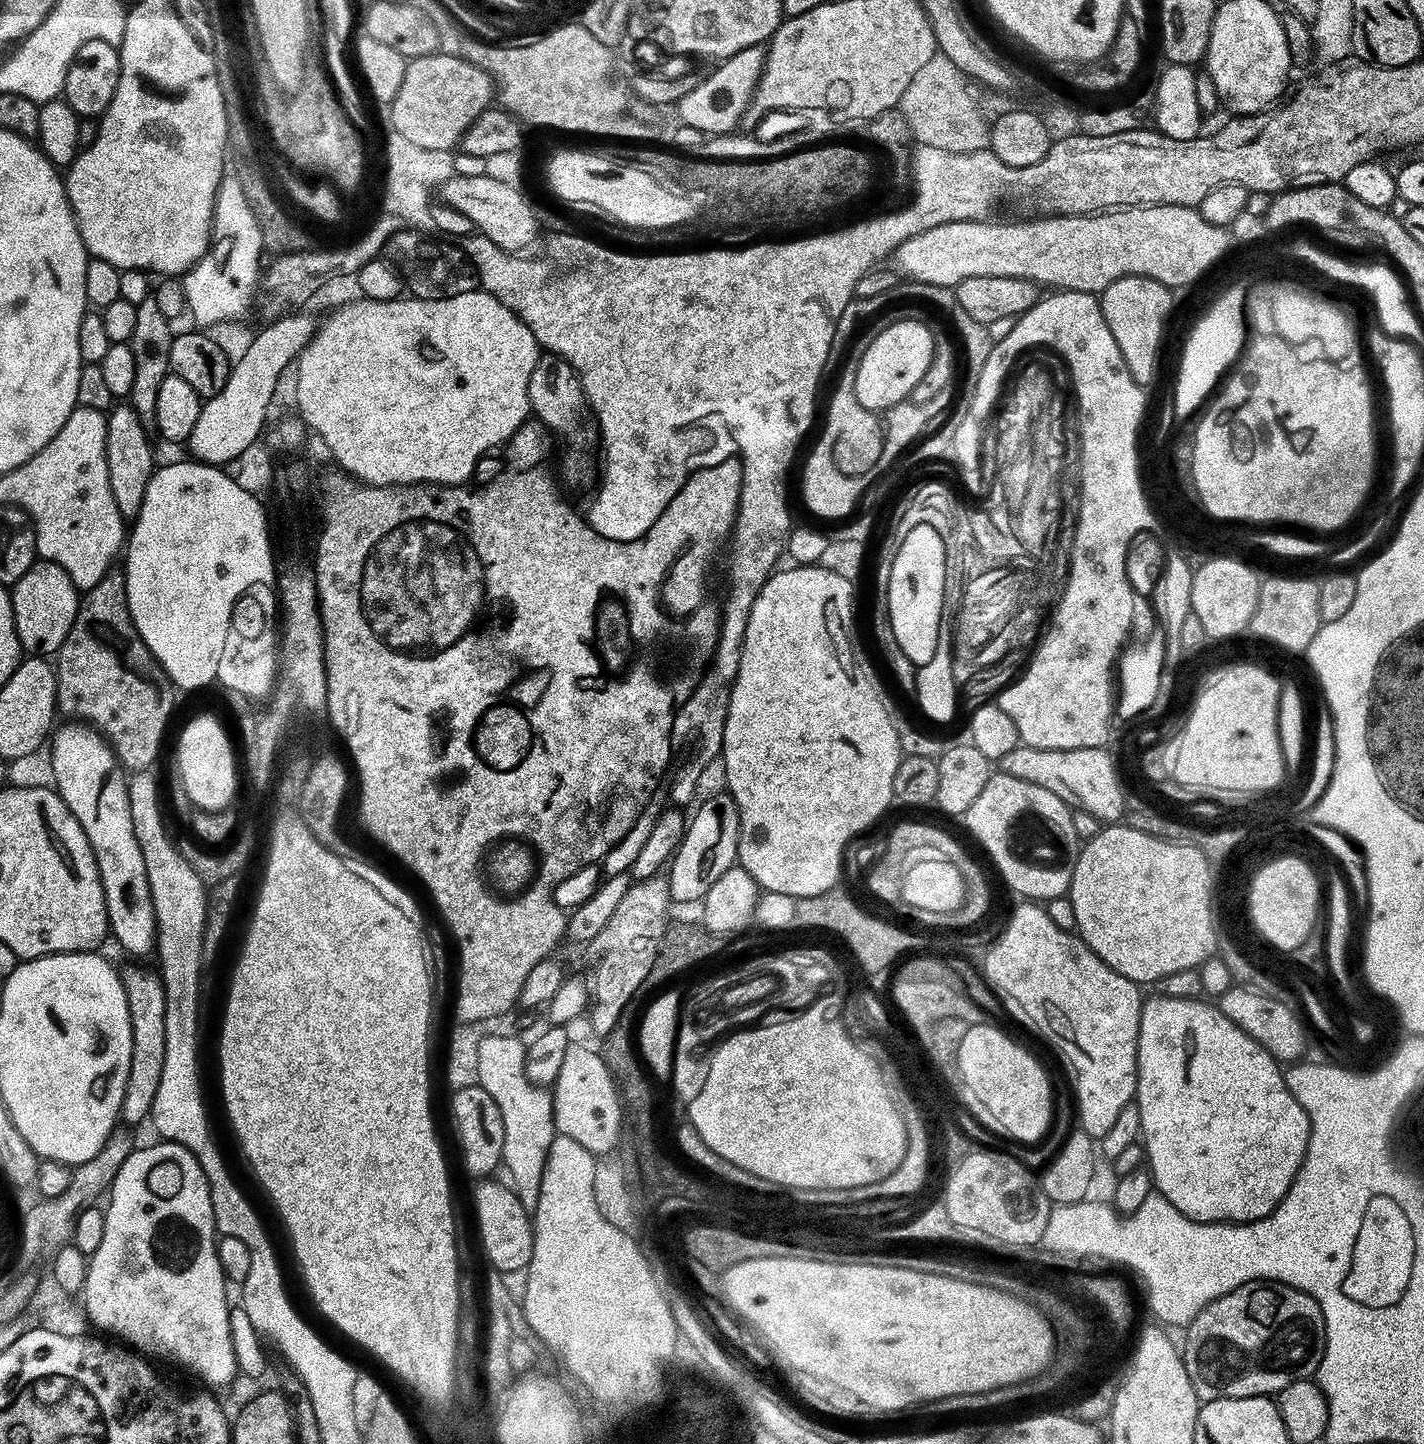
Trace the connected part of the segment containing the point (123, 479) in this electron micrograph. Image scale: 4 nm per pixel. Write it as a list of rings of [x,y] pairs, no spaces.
[[[120,402],[107,413],[106,466],[110,474],[110,494],[124,515],[125,521],[135,521],[146,498],[146,486],[150,482],[158,461],[152,457],[152,444],[148,441],[149,429],[140,421],[131,403]]]

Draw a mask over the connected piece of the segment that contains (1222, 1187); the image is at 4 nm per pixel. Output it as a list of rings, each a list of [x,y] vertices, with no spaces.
[[[1152,994],[1143,1001],[1140,1010],[1140,1033],[1136,1051],[1136,1098],[1142,1126],[1142,1148],[1146,1153],[1146,1164],[1152,1173],[1152,1183],[1159,1195],[1165,1196],[1186,1218],[1200,1224],[1250,1224],[1253,1220],[1266,1218],[1282,1202],[1282,1198],[1295,1182],[1298,1170],[1308,1152],[1308,1139],[1312,1124],[1306,1110],[1294,1098],[1286,1086],[1284,1072],[1276,1057],[1268,1053],[1258,1041],[1250,1038],[1215,1003],[1207,1004],[1204,998],[1188,999]]]

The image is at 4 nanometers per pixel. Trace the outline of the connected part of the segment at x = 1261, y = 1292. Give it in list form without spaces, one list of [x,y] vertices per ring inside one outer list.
[[[1253,1282],[1235,1288],[1204,1307],[1187,1325],[1188,1337],[1182,1340],[1186,1374],[1192,1377],[1197,1401],[1247,1396],[1275,1397],[1293,1380],[1315,1377],[1328,1344],[1328,1324],[1310,1294],[1279,1282]]]

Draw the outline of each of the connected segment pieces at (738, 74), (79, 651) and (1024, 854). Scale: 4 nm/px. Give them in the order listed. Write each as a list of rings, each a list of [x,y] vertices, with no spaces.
[[[757,46],[727,57],[705,80],[676,101],[674,111],[680,115],[685,129],[697,128],[702,134],[728,134],[739,125],[756,92],[764,68],[765,49]]]
[[[108,571],[102,582],[98,582],[98,586],[83,593],[80,609],[74,618],[74,626],[70,626],[70,634],[66,634],[59,652],[55,653],[54,667],[56,707],[59,715],[95,728],[108,741],[108,745],[116,753],[117,761],[125,769],[151,769],[151,764],[160,756],[164,731],[167,730],[168,719],[172,716],[174,685],[164,672],[163,666],[156,661],[154,654],[146,646],[146,642],[142,642],[134,626],[128,609],[123,571]]]
[[[992,774],[962,821],[1020,898],[1047,902],[1065,895],[1072,884],[1072,867],[1078,855],[1073,813],[1058,794],[1050,794],[1050,790],[1034,786],[1034,782]]]

